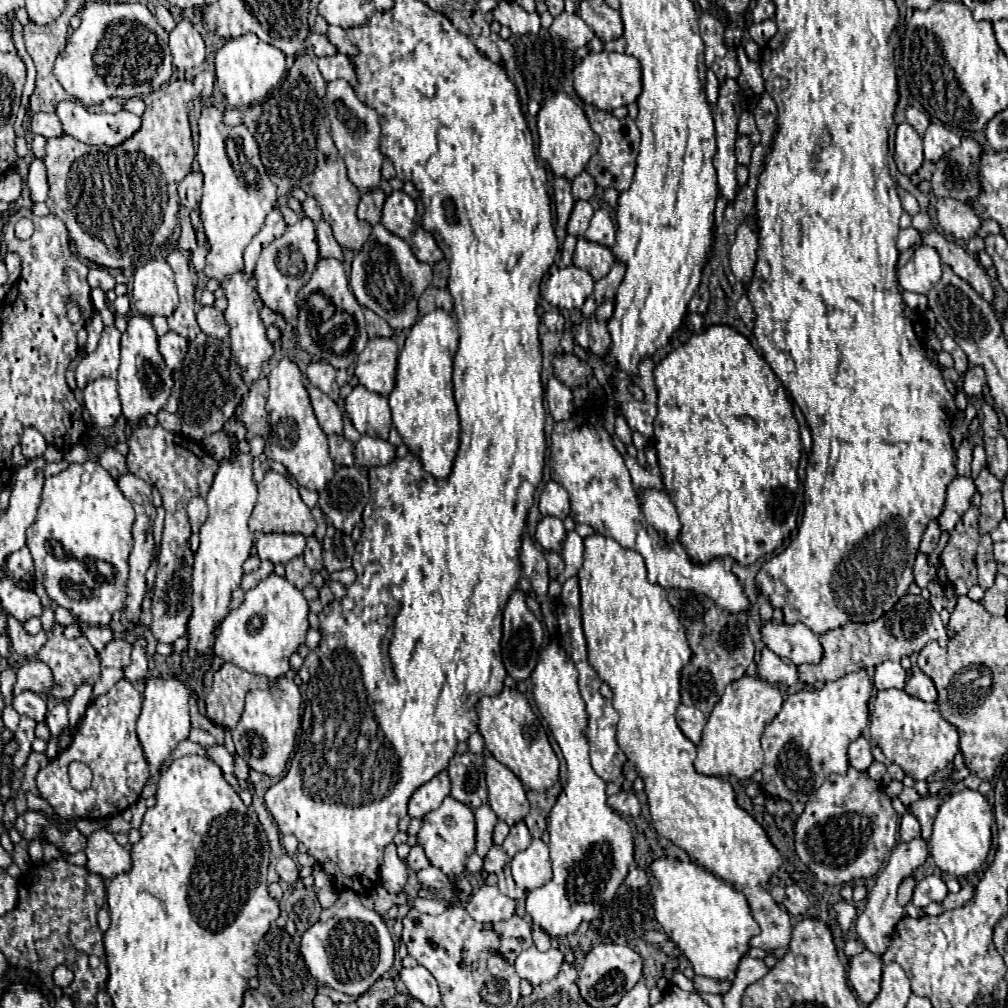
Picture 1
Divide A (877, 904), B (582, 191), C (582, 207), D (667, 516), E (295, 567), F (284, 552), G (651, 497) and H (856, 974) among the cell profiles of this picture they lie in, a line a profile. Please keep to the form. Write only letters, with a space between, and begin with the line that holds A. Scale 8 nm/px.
A
B
C
D G
E
F
H

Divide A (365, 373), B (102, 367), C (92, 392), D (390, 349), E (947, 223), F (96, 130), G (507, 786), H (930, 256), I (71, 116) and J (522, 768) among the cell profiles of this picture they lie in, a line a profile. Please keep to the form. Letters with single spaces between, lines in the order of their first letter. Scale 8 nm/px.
A D
B
C
E
F I
G
H
J

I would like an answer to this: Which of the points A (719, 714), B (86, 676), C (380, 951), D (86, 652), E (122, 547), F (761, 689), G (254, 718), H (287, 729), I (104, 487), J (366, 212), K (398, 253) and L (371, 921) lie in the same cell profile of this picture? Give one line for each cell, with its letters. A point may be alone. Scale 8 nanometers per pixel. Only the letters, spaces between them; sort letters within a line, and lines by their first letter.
A F
B D
C L
E I
G H
J
K

